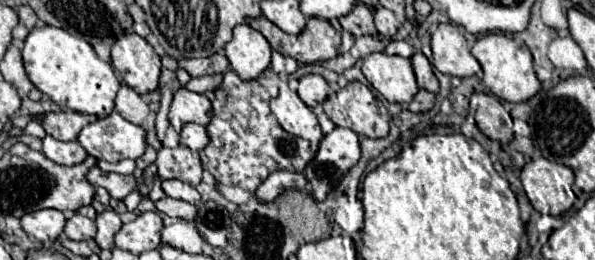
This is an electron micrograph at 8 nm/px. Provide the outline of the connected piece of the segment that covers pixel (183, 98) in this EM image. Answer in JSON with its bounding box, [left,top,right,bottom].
[168,88,212,132]

